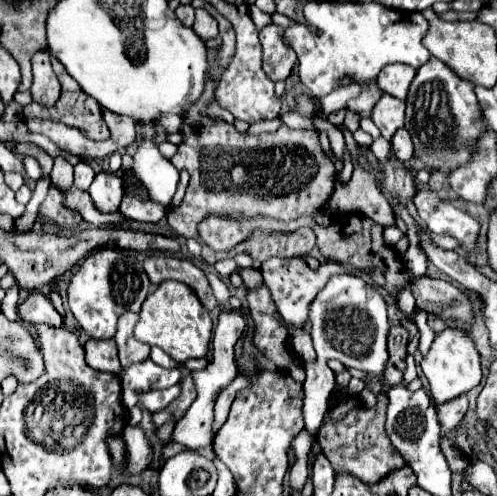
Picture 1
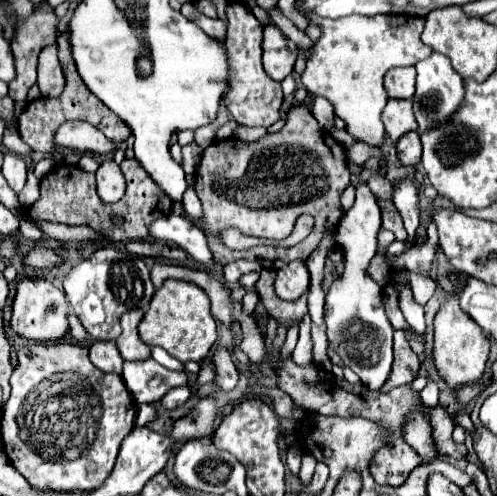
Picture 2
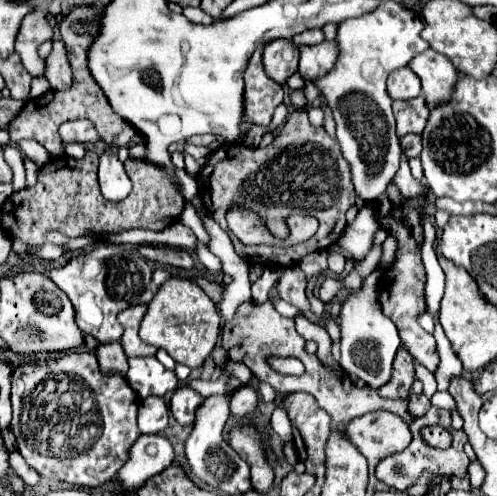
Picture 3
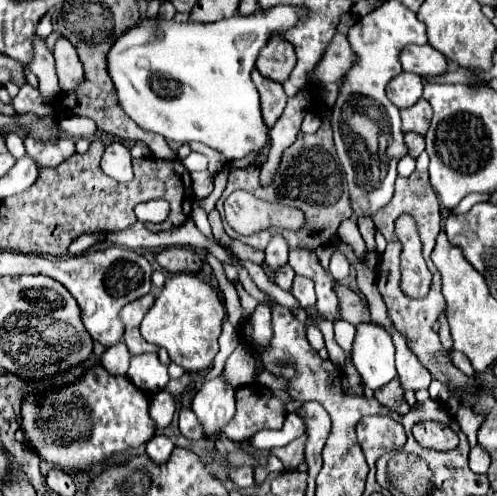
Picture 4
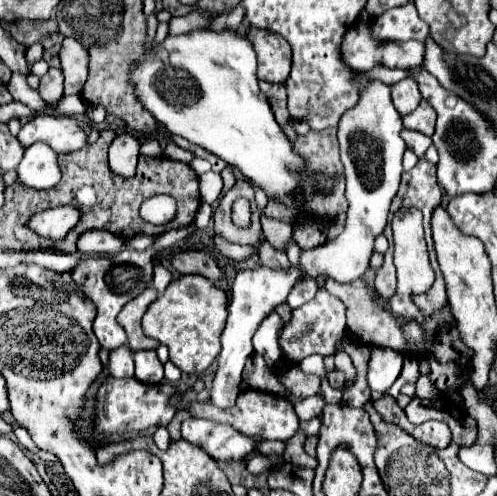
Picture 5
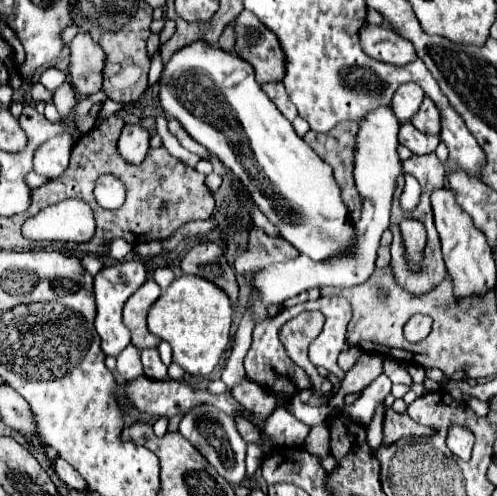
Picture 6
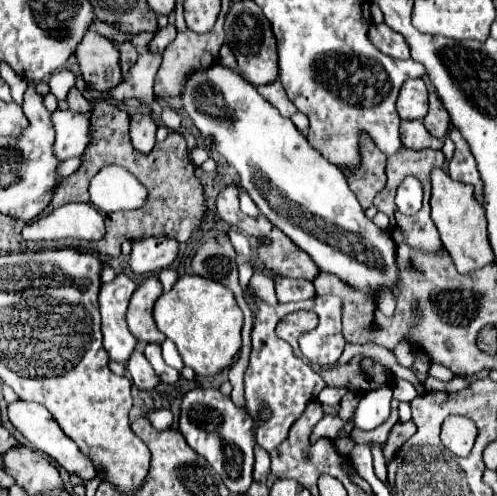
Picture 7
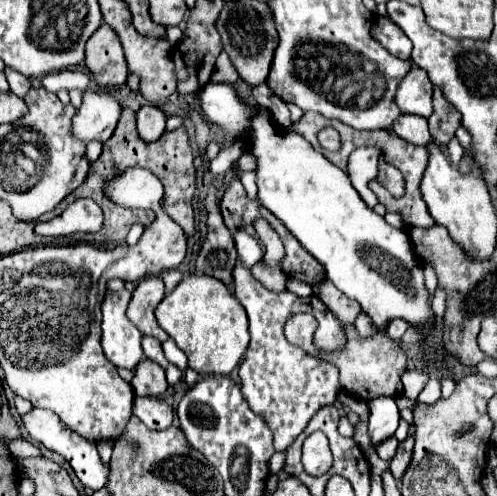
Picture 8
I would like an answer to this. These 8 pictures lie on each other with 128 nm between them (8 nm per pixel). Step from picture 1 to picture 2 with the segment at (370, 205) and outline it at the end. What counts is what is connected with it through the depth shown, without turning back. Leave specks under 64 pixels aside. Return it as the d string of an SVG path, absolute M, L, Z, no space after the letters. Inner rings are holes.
M378 200L380 202L380 208L382 208L382 228L394 232L396 240L406 240L406 230L402 226L402 218L396 210L396 206L390 202L390 200Z

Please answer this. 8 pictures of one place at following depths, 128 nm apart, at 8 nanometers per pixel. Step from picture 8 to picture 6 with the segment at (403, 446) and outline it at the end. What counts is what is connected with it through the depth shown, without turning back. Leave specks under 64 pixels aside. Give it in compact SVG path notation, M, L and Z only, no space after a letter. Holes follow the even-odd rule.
M388 408L386 418L384 418L384 446L390 446L390 444L398 442L400 438L416 436L422 430L424 428L420 424L416 424L406 412L398 414L392 408Z

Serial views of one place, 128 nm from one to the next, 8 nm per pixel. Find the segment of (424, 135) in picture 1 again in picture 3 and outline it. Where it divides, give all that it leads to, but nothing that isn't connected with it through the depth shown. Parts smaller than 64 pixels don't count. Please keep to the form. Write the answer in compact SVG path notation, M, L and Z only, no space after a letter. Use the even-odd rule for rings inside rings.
M428 48L420 56L412 58L408 66L422 80L422 90L424 90L424 96L426 96L426 104L430 108L434 108L440 102L450 98L452 88L458 80L458 72L448 58L444 58L436 50Z

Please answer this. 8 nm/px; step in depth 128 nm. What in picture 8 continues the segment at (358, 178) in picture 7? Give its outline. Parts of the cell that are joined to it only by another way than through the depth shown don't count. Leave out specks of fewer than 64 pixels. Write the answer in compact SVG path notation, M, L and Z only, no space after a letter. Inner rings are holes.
M380 160L380 174L378 174L380 184L390 190L392 196L400 198L404 196L404 182L402 182L402 172L398 168Z

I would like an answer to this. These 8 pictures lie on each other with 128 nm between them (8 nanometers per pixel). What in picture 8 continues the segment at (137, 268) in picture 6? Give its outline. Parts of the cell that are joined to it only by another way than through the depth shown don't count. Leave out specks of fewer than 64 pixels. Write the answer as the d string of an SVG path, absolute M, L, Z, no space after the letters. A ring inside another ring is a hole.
M128 290L106 294L102 304L102 348L114 366L134 370L144 354L140 346L142 334L126 316L130 296Z

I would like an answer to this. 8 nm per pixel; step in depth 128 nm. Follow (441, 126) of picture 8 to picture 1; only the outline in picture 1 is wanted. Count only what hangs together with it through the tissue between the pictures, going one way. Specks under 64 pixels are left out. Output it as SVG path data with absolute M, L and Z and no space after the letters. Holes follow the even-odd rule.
M384 94L380 98L380 102L376 104L372 122L380 128L380 132L386 140L390 140L394 136L394 132L404 126L404 108L406 108L404 100L398 100L390 94Z

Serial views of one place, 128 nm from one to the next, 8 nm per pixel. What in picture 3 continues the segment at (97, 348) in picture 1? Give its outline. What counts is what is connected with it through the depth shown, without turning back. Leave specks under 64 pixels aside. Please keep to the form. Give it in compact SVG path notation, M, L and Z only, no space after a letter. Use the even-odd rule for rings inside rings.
M120 342L102 344L96 350L96 358L100 362L100 368L104 374L126 374L128 372L128 358L124 350L120 348Z

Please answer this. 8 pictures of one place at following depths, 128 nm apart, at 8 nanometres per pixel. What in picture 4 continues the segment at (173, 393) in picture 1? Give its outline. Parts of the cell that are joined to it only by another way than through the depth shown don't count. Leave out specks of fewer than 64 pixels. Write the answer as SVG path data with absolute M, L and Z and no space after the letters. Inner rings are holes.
M188 406L180 410L180 432L188 440L204 440L202 424L196 420L196 414Z

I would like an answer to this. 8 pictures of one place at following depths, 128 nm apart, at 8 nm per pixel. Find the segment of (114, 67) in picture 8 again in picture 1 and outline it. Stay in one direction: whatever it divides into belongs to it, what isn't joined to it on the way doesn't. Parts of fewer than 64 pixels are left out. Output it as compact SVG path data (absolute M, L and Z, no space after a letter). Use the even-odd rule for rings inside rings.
M42 50L32 56L32 70L34 70L34 82L32 82L32 96L34 102L40 102L44 106L56 104L60 98L60 82L52 70L50 64L50 52Z

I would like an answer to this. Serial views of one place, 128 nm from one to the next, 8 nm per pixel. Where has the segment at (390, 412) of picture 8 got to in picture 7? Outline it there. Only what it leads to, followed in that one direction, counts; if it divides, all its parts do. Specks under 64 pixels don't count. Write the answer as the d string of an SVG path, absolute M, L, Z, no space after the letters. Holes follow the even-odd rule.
M380 388L374 392L366 392L360 398L360 404L354 412L352 424L362 430L374 430L380 424L384 424L390 418L390 402L392 402L392 390Z

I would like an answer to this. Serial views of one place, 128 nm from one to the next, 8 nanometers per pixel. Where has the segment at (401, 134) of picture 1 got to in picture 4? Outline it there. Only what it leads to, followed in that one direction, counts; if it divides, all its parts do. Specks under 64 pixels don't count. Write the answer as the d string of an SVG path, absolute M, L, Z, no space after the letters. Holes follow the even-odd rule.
M408 132L408 134L404 134L404 140L406 140L406 144L408 144L408 154L412 156L412 158L418 158L422 152L424 152L424 146L426 146L426 142L424 142L424 136L420 136L420 134L416 134L416 132Z

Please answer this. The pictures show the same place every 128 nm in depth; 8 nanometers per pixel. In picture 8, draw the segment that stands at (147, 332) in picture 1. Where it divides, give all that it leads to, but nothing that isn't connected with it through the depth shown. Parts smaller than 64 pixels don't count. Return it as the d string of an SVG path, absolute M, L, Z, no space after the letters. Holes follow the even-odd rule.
M190 274L188 278L184 278L174 288L174 292L170 292L158 304L156 318L158 318L158 324L170 334L170 338L180 346L180 350L184 350L184 354L188 356L188 366L192 370L196 370L198 374L230 374L238 366L242 354L246 352L246 348L250 344L246 310L220 280L210 278L210 276Z

